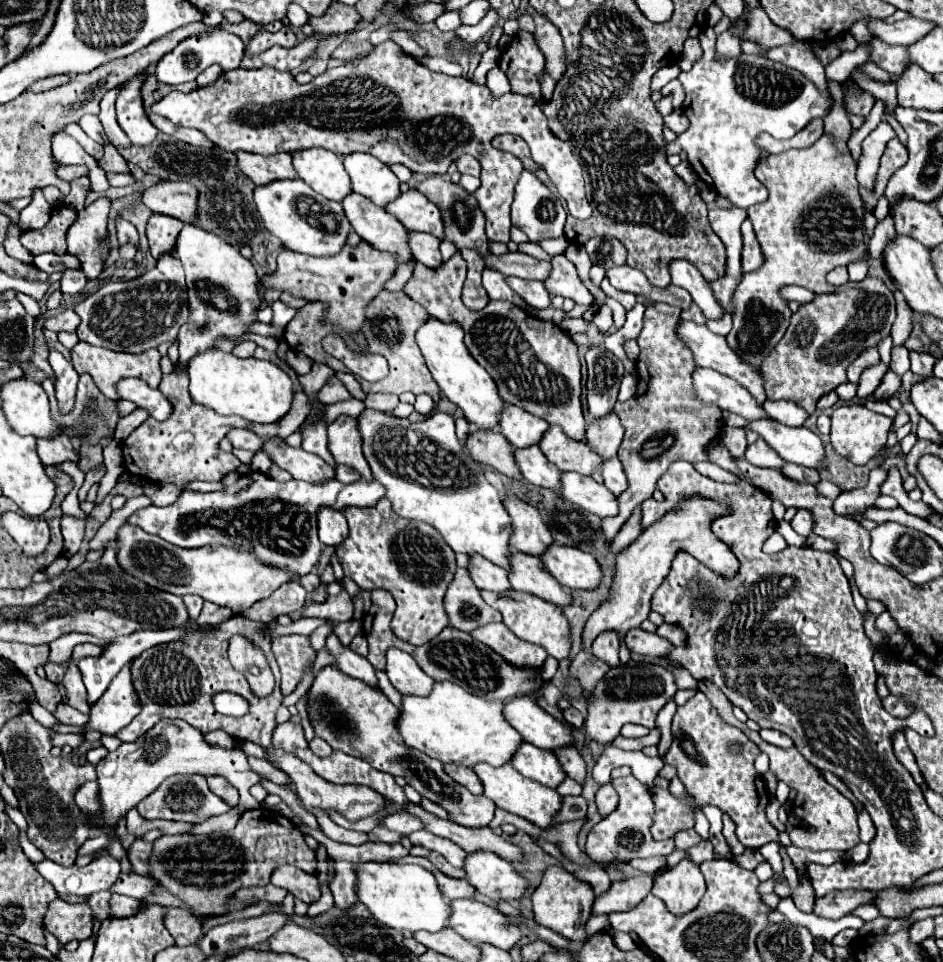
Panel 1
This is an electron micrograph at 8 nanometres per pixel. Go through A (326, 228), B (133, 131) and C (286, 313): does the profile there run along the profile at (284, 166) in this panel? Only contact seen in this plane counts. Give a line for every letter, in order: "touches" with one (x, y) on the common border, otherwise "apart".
A: touches (275, 180)
B: apart
C: apart

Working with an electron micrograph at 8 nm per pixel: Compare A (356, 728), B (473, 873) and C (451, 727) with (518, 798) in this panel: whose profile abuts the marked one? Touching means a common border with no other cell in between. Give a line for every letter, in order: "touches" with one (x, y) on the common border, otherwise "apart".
A: touches (489, 800)
B: apart
C: touches (490, 764)

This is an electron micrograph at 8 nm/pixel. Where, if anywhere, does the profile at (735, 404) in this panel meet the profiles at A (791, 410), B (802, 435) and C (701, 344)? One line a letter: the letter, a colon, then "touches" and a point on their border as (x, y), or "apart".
A: touches (765, 410)
B: touches (757, 418)
C: touches (733, 380)

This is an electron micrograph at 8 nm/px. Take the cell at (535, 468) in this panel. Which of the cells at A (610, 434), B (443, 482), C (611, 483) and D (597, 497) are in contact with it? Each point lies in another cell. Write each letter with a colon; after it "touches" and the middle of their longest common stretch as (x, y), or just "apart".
A: apart
B: apart
C: apart
D: touches (560, 482)

